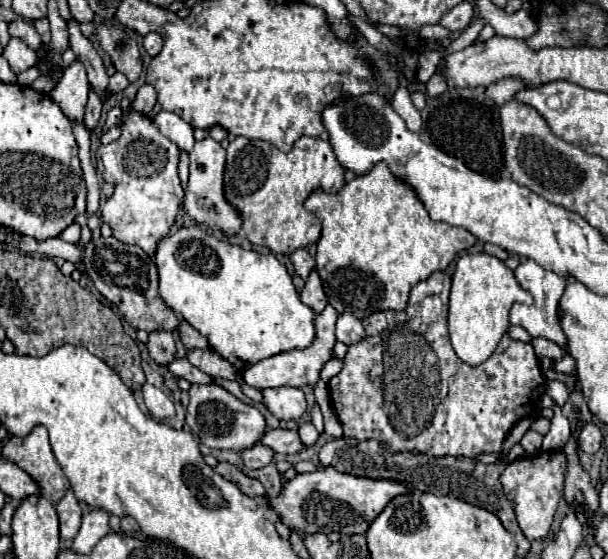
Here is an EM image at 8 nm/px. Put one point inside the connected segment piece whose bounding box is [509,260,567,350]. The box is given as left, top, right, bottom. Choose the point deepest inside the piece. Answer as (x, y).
(541, 318)

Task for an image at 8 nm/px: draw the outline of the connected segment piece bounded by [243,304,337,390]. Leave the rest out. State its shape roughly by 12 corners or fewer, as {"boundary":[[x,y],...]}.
{"boundary":[[337,312],[315,316],[307,350],[275,354],[245,370],[259,390],[317,384],[333,356]]}

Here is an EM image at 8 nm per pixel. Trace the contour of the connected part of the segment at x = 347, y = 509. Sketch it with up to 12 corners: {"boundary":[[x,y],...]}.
{"boundary":[[333,466],[269,504],[299,534],[365,534],[407,482]]}

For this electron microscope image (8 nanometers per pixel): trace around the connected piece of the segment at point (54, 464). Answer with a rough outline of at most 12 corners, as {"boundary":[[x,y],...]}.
{"boundary":[[43,426],[1,450],[57,504],[69,490]]}

